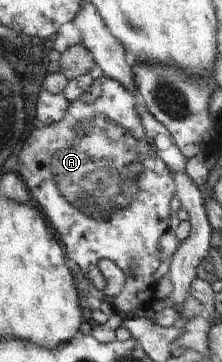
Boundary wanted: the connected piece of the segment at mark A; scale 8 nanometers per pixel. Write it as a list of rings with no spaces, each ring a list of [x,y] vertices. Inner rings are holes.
[[[105,74],[100,78],[97,78],[93,85],[90,87],[89,92],[82,95],[76,102],[72,102],[68,113],[66,113],[66,119],[62,123],[54,123],[54,125],[37,125],[34,131],[31,131],[30,135],[22,142],[22,146],[18,150],[19,153],[19,174],[23,179],[28,189],[30,189],[31,195],[34,195],[34,203],[41,209],[43,215],[50,219],[51,226],[54,227],[55,233],[62,241],[62,247],[66,247],[66,257],[75,262],[81,269],[84,277],[93,282],[93,285],[100,291],[106,289],[106,277],[104,273],[100,271],[98,263],[102,259],[110,259],[116,266],[118,266],[125,274],[125,284],[123,289],[112,303],[116,313],[132,313],[138,307],[138,293],[146,293],[147,298],[153,298],[152,292],[152,273],[158,269],[160,261],[158,261],[158,251],[156,251],[156,241],[158,237],[168,229],[168,217],[170,217],[170,211],[168,211],[168,203],[172,203],[172,197],[175,197],[174,191],[176,190],[176,184],[173,182],[173,173],[169,167],[166,167],[165,163],[162,163],[161,159],[150,147],[145,137],[145,132],[142,131],[142,125],[138,121],[138,107],[136,107],[136,95],[126,89],[122,83],[110,79],[110,76]]]

